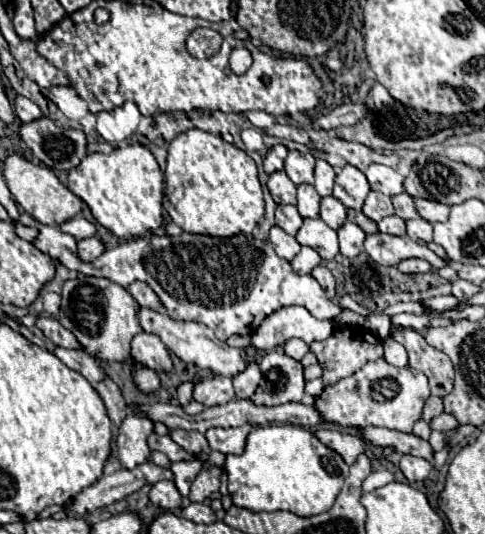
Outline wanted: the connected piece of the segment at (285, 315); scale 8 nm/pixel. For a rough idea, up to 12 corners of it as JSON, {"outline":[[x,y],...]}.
{"outline":[[299,305],[263,319],[251,335],[261,351],[283,347],[297,337],[323,341],[335,321],[315,319]]}

